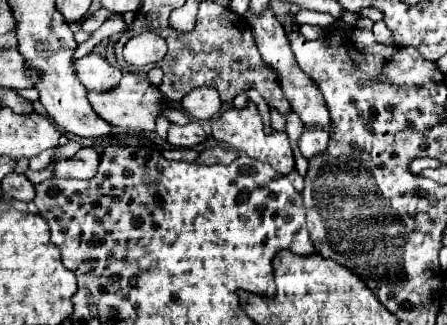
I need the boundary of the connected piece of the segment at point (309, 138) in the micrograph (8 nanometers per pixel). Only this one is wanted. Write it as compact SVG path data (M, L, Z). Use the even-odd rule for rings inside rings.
M304 125L304 133L298 139L298 147L306 159L324 151L326 143L328 143L326 129L306 129L306 125Z

